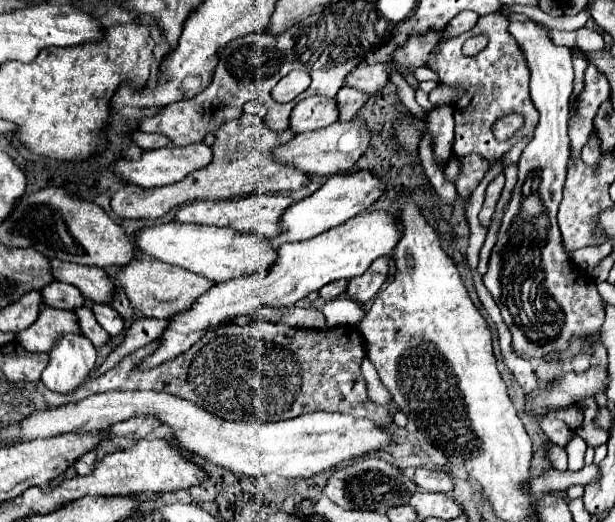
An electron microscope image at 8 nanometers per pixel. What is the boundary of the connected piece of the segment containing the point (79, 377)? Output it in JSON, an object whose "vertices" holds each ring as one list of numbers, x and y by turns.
{"vertices":[[65,333,49,351,49,363,43,369,41,381,51,391,73,391,85,383,95,367,95,359,95,347,85,335]]}

